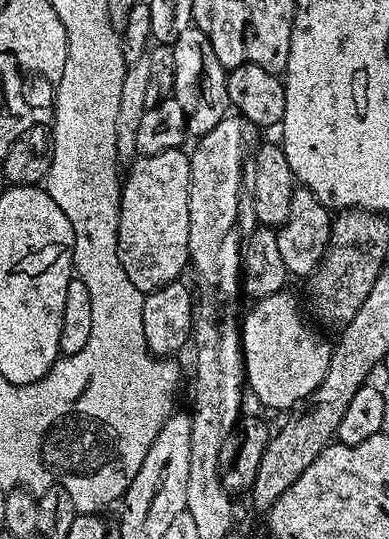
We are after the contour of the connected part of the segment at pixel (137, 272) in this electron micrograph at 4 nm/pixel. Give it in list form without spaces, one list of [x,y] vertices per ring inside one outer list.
[[[181,148],[163,150],[161,154],[138,155],[128,165],[129,174],[121,185],[121,202],[117,210],[117,253],[127,278],[143,293],[154,292],[156,288],[167,286],[173,280],[182,279],[184,268],[190,267],[189,258],[189,179],[190,153]]]

